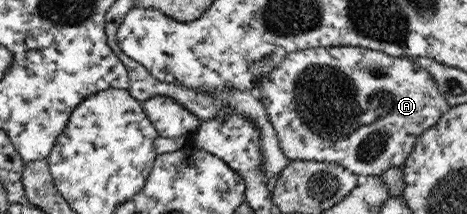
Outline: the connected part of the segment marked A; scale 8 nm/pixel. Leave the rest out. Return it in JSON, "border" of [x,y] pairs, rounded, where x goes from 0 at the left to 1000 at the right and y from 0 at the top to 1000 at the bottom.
{"border":[[[760,215],[681,220],[662,224],[649,238],[617,248],[593,318],[578,341],[565,341],[548,388],[544,388],[546,435],[565,486],[574,551],[593,626],[597,692],[612,738],[625,748],[655,748],[696,762],[724,766],[749,804],[771,822],[816,818],[835,785],[861,780],[865,752],[893,673],[895,640],[914,598],[938,570],[938,556],[961,509],[961,486],[951,467],[946,439],[938,430],[934,383],[925,374],[921,336],[908,327],[889,276],[878,266],[831,262],[822,243],[792,234],[792,224],[771,224]]]}

